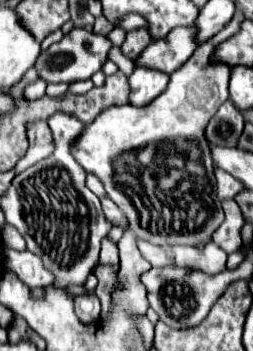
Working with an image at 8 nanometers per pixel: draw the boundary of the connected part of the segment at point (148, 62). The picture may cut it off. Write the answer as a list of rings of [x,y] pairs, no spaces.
[[[176,27],[164,39],[152,41],[136,59],[136,67],[158,69],[166,75],[174,73],[198,47],[194,41],[194,27]]]

